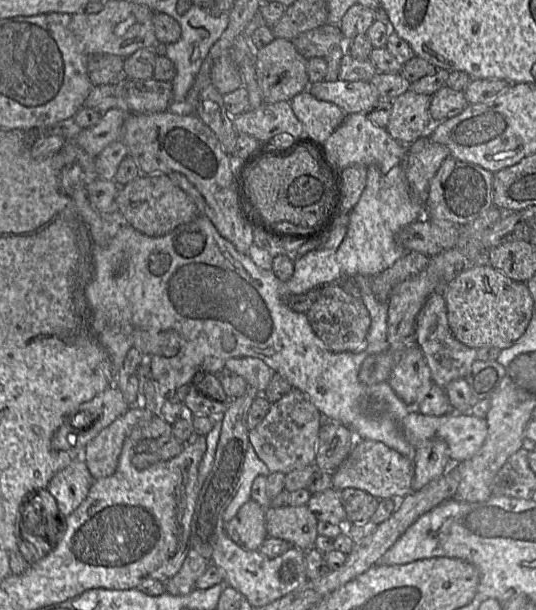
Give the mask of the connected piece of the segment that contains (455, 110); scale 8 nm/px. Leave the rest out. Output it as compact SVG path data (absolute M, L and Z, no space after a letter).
M444 86L431 96L429 114L439 123L462 113L469 105L463 91Z

